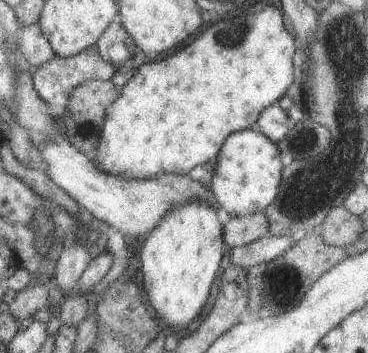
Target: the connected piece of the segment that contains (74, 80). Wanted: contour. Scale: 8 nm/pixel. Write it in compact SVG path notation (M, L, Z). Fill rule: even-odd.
M92 45L92 47L77 53L75 56L65 58L55 55L50 61L47 61L37 69L33 77L33 86L40 99L43 99L46 105L56 110L63 110L68 103L72 90L76 86L88 80L110 80L116 73L116 68L116 65L106 61L98 53L97 47Z

